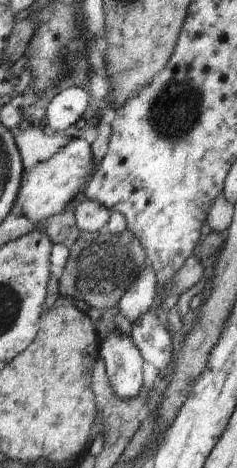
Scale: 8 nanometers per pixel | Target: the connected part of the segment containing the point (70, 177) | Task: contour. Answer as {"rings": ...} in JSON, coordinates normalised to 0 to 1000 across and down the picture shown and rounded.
{"rings":[[[321,284],[304,297],[194,344],[156,348],[97,374],[68,434],[127,472],[173,474],[274,451],[321,410],[363,400],[367,378],[397,359],[384,308]]]}

